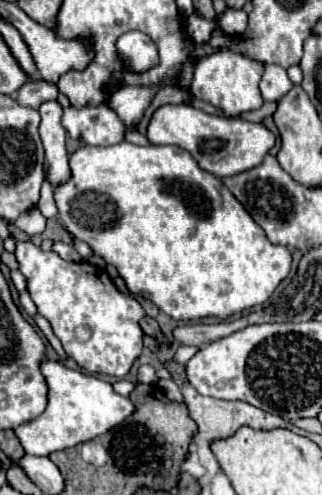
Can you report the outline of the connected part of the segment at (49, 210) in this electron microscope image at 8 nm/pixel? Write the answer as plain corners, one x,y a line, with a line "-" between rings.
48,177
44,181
44,185
42,185
40,199
38,199
36,207
40,209
40,213
44,217
56,217
56,203
54,203
54,197
52,197
52,183
48,181

